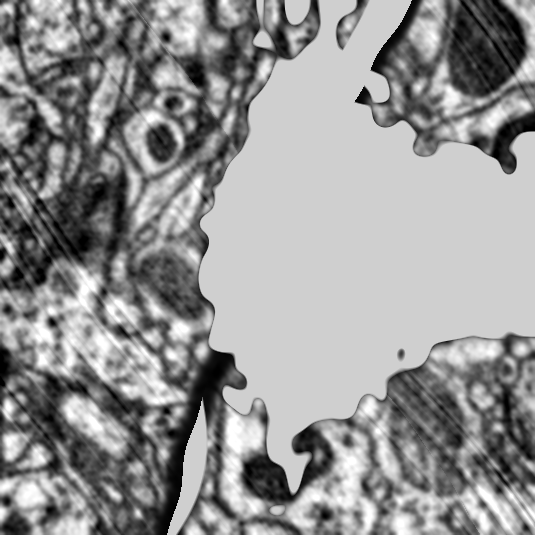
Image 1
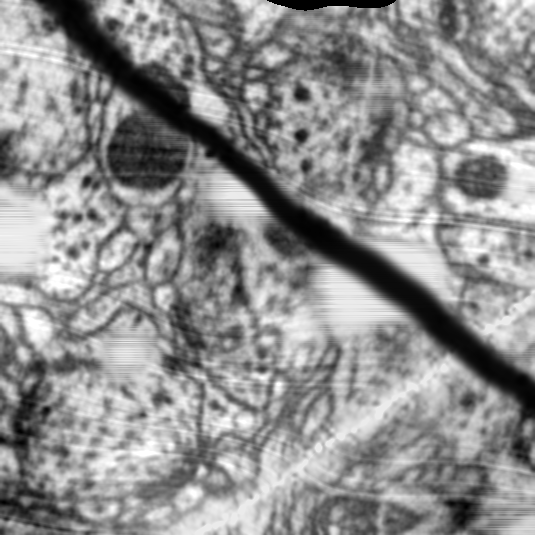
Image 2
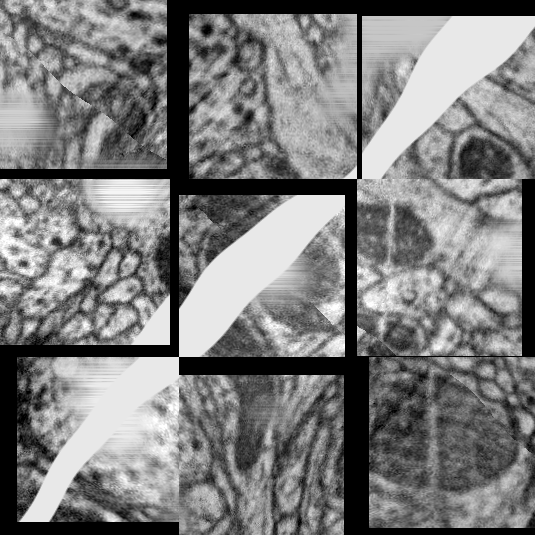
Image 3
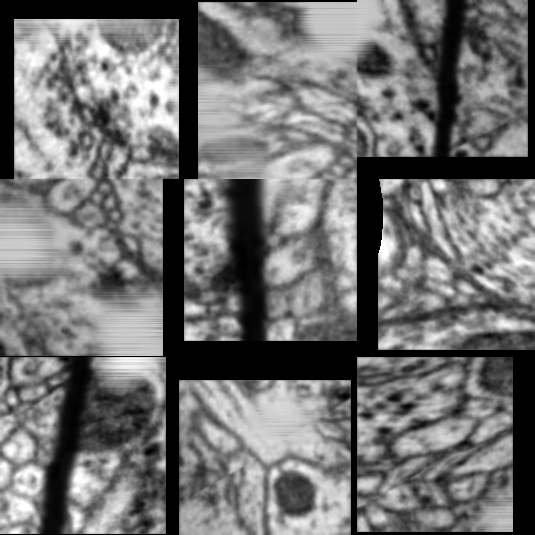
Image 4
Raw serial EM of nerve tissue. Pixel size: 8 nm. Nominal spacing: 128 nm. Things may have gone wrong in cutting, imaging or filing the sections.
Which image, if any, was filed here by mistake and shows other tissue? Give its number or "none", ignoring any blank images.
none

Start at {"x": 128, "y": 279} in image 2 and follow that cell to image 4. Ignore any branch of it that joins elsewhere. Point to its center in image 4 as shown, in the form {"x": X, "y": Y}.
{"x": 411, "y": 466}

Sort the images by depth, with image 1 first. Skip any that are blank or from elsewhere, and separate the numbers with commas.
1, 3, 4, 2

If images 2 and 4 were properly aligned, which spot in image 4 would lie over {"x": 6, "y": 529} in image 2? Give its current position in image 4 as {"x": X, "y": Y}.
{"x": 482, "y": 340}

